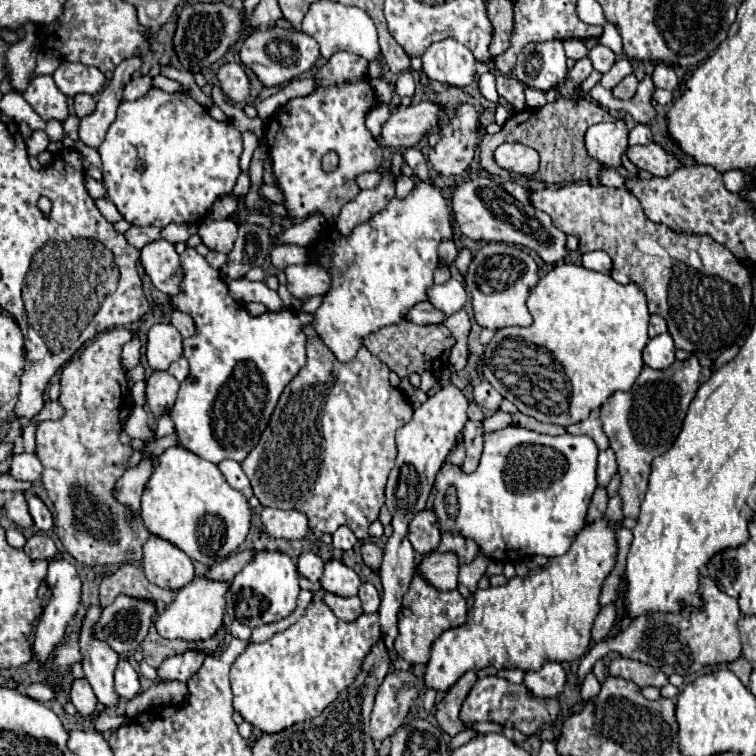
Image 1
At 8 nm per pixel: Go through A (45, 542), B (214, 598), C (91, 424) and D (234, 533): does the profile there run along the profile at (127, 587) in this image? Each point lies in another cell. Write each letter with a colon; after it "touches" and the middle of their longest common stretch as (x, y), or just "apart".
A: apart
B: touches (167, 605)
C: touches (128, 562)
D: apart

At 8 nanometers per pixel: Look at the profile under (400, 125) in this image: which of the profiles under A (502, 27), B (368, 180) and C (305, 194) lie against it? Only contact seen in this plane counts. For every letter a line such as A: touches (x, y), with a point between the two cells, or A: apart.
A: apart
B: apart
C: touches (379, 145)

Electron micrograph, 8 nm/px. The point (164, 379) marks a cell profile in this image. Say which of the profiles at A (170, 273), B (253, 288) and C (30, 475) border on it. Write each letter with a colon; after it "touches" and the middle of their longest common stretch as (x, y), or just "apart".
A: apart
B: apart
C: apart

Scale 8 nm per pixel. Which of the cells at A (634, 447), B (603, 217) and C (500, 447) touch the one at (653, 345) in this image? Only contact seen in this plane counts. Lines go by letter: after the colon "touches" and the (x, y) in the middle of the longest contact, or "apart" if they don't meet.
A: touches (660, 369)
B: touches (672, 339)
C: apart

